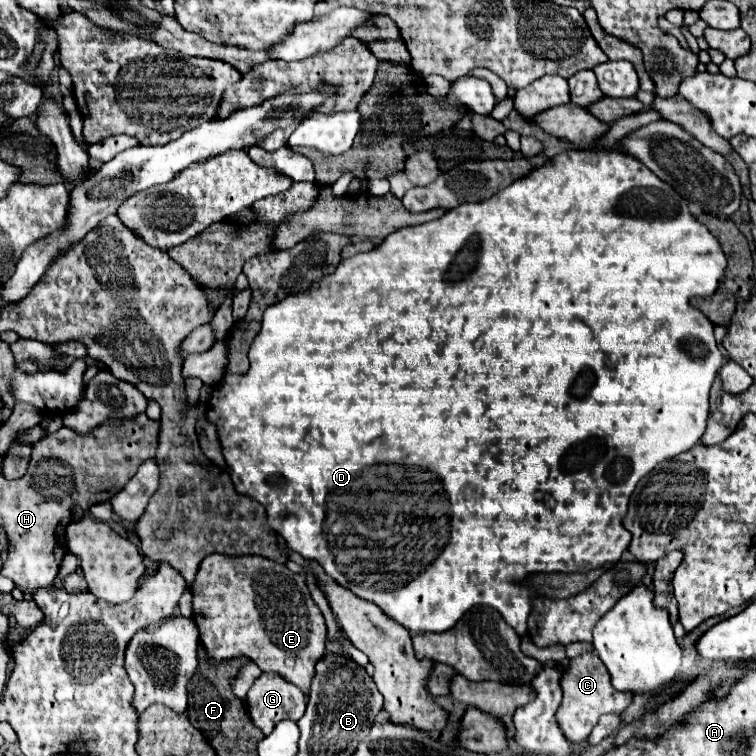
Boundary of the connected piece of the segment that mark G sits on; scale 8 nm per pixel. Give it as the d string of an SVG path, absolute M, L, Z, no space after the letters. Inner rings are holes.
M262 674L246 694L248 714L256 728L266 736L278 720L298 720L306 708L306 696L294 684L288 684L280 674Z

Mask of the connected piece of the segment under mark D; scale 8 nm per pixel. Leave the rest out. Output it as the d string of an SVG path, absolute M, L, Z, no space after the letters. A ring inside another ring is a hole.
M564 150L564 152L556 154L554 158L550 158L546 164L530 170L526 176L516 178L508 188L502 188L500 192L496 192L496 196L492 196L488 200L482 200L482 202L460 204L460 206L448 210L438 220L432 220L432 222L426 222L426 224L418 224L418 226L400 228L400 230L392 232L390 236L386 236L386 240L380 246L376 246L374 250L364 252L364 254L356 254L356 256L340 262L340 252L342 252L342 248L346 244L348 244L346 236L314 234L314 236L306 238L304 242L296 244L294 248L274 250L270 254L254 256L254 258L248 258L246 264L244 264L244 274L248 276L248 282L250 282L250 288L252 288L252 304L250 304L250 310L248 310L246 318L230 328L230 334L228 334L228 340L226 340L226 346L228 346L226 372L228 374L222 378L220 384L216 384L216 388L212 392L212 410L216 414L218 432L222 432L222 454L226 458L226 464L230 466L234 488L236 488L238 494L248 494L250 498L258 500L266 508L268 526L274 528L288 542L288 548L296 550L304 558L320 562L322 568L326 570L326 574L332 576L340 586L352 590L354 594L358 594L360 598L364 598L368 602L374 602L384 612L388 610L390 618L396 620L398 624L402 624L404 628L408 628L412 632L446 632L448 628L452 628L460 620L460 616L468 608L472 608L476 604L486 604L486 606L496 608L519 636L525 636L528 633L527 619L528 614L530 614L530 596L522 588L512 584L512 582L518 582L524 576L530 576L534 572L590 572L594 568L600 568L606 562L620 560L622 552L628 548L630 538L632 538L630 532L622 526L622 518L628 512L628 500L630 500L630 494L632 494L634 486L656 464L660 464L662 460L668 460L672 456L678 456L680 452L690 450L702 438L702 434L706 430L706 420L708 420L708 414L710 414L710 410L708 410L710 386L712 386L720 366L724 364L724 356L720 354L720 350L716 346L716 340L714 340L714 324L698 308L690 306L690 298L694 298L694 296L712 296L720 288L720 284L724 280L726 264L728 264L726 262L726 254L722 250L722 244L720 244L720 240L716 240L716 236L712 236L712 232L704 224L700 224L690 214L688 202L674 188L670 188L670 184L660 180L652 170L644 168L644 164L640 164L634 156L628 156L628 154L622 154L622 152L612 152L612 150ZM304 274L318 274L318 280L320 278L322 280L318 284L314 284L310 290L304 292ZM288 284L296 284L296 290L290 290ZM376 464L416 466L416 468L420 468L420 472L422 472L422 468L426 468L426 472L424 472L426 480L424 482L398 482L398 478L396 478L396 482L394 482L394 478L388 478L388 482L386 480L384 482L380 482L380 480L372 482L370 478L366 480L362 470L366 470L366 466L376 466ZM390 502L396 502L398 514L406 514L406 520L372 520L374 514L388 512L386 506L390 506ZM344 512L352 512L362 522L340 520L340 514L344 514ZM358 576L412 576L412 580L404 580L404 584L392 584L392 588L360 588Z

